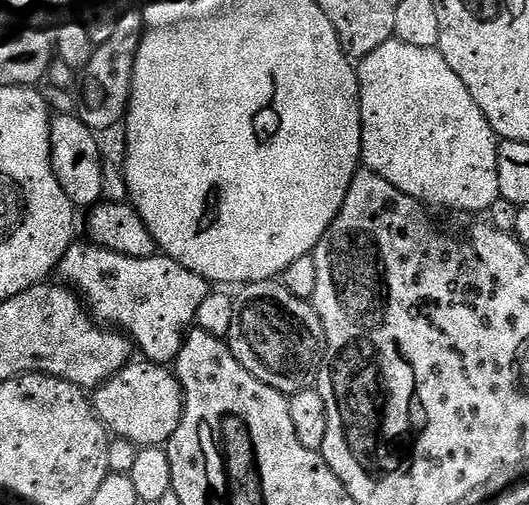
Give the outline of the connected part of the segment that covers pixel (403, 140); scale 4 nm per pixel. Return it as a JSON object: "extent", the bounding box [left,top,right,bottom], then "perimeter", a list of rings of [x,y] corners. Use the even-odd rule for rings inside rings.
{"extent":[356,38,500,213],"perimeter":[[[391,38],[384,42],[372,54],[368,54],[356,68],[358,74],[358,97],[360,98],[360,114],[362,115],[362,158],[361,163],[369,171],[375,172],[384,182],[392,182],[396,190],[400,190],[408,198],[419,200],[423,206],[434,208],[451,208],[454,212],[482,212],[489,213],[492,202],[500,199],[500,178],[496,174],[496,162],[498,161],[498,145],[500,138],[492,130],[488,118],[476,106],[476,98],[468,94],[468,86],[460,82],[460,74],[448,66],[448,62],[443,58],[437,48],[420,50],[418,46],[408,46],[404,42]]]}

